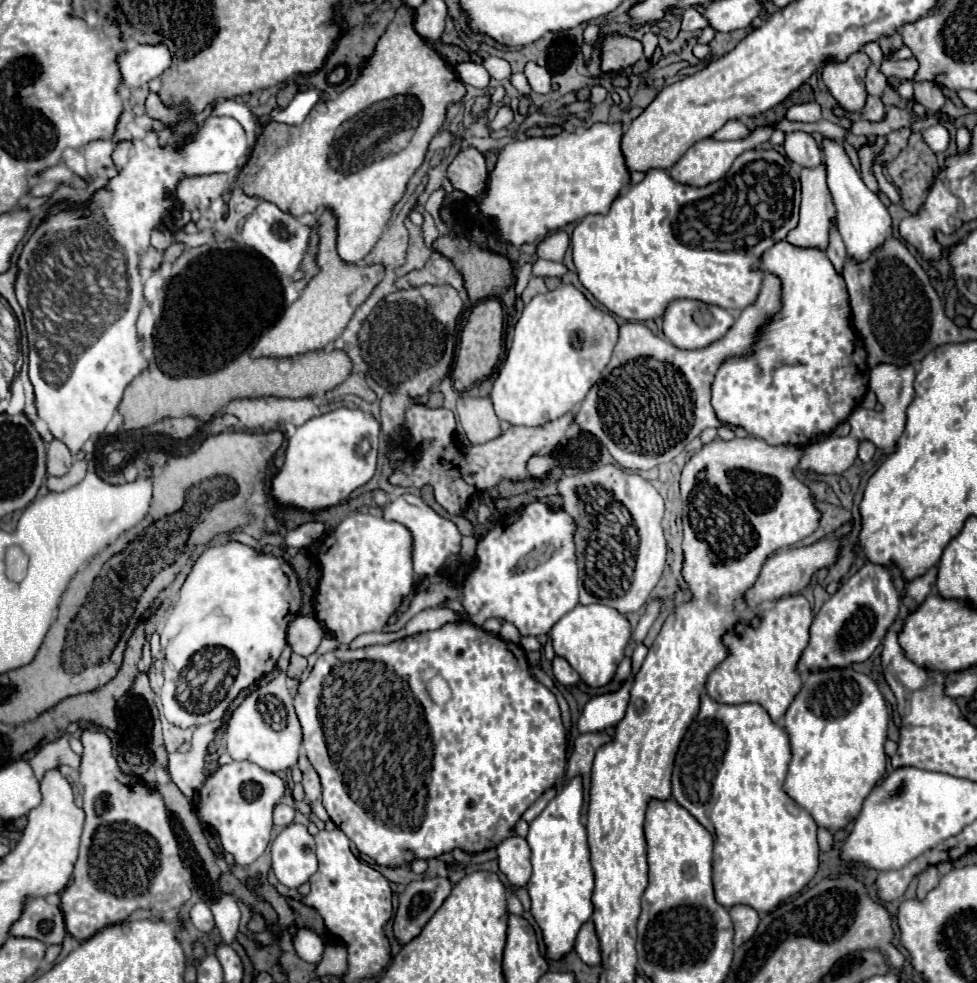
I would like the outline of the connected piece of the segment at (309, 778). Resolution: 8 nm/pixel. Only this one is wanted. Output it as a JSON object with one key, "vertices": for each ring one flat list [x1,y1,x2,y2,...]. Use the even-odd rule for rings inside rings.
{"vertices":[[304,754,300,756,298,766,300,766,302,774,304,774,304,778,302,778,302,786,304,786,304,794,306,794,306,798,308,798,310,802,318,800,320,794,322,794,322,786,320,786,320,778,318,778,316,770,312,768,310,760,308,760]]}

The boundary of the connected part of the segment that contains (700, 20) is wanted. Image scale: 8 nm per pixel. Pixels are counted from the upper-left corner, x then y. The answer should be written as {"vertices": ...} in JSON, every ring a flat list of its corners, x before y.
{"vertices":[[686,8,684,10,684,16,682,16,682,30,684,32,702,30,706,26,708,26,708,20,704,20,704,16,696,8]]}

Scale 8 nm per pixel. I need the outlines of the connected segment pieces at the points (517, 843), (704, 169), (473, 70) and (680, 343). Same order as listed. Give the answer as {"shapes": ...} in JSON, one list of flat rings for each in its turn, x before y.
{"shapes":[[[512,836,506,838,496,850,498,850,500,870,508,876,508,882,514,888,526,888,532,874,528,842,520,836]],[[762,128,762,130,756,130,752,136,744,138,744,140,730,140,730,142,716,142,712,138,706,138,706,140,700,140,696,142,694,146,688,148,688,152,670,168,670,176,680,182,680,184,688,184,688,186,706,186,710,182,716,182,720,180,732,166,732,162,746,150,758,146,760,142,768,140,772,134,772,130,768,128]],[[462,62,456,66,456,72,464,84,476,86,476,88,486,88,490,82,490,74,482,64,476,62]],[[674,300,664,314,664,334,674,346,682,350,698,350,720,340,728,332,728,328,732,328,734,322,734,314,720,306,710,306,696,300]]]}

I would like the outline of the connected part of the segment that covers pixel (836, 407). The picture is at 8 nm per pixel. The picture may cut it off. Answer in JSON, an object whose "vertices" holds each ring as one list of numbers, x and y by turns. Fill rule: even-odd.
{"vertices":[[786,240,774,244,770,250,764,252,758,268,762,268,764,272,774,272,776,276,782,278,782,310,772,318,772,322,762,330,762,338,758,342,758,346,754,348,754,352,746,358,730,358,726,360,720,370,716,372,716,380,712,384,712,406,716,410,716,416,720,422,726,424,734,424,734,426,742,426,748,434,756,436,756,438,764,438,768,444,794,444,794,446,802,446,806,448,818,434,830,434,840,422,844,422,850,412,854,410,854,406,860,404,860,400,864,398,866,390,868,390,868,374,860,372,856,368,856,364,864,364,866,362,866,352,862,348,862,340,858,338,856,330,850,324,852,318,852,310,850,310,850,300,848,300,848,292,846,292,846,284,842,280,842,276,836,274,832,262,828,260,828,256,824,256,824,252,816,250,816,248,796,248,792,244,788,244]]}

